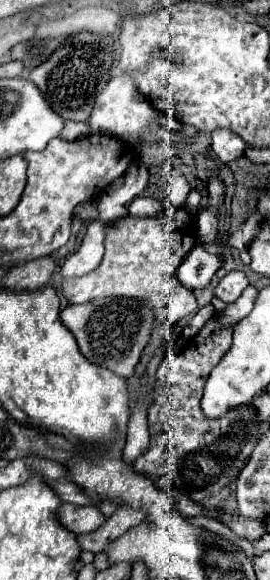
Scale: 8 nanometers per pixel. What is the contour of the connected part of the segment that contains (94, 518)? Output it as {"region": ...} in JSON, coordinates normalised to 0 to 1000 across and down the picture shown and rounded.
{"region":[[[230,867],[230,874],[215,878],[215,891],[222,891],[222,902],[281,922],[356,916],[393,898],[393,891],[378,888],[378,881],[363,874],[348,874],[348,871],[289,874],[267,867]]]}

